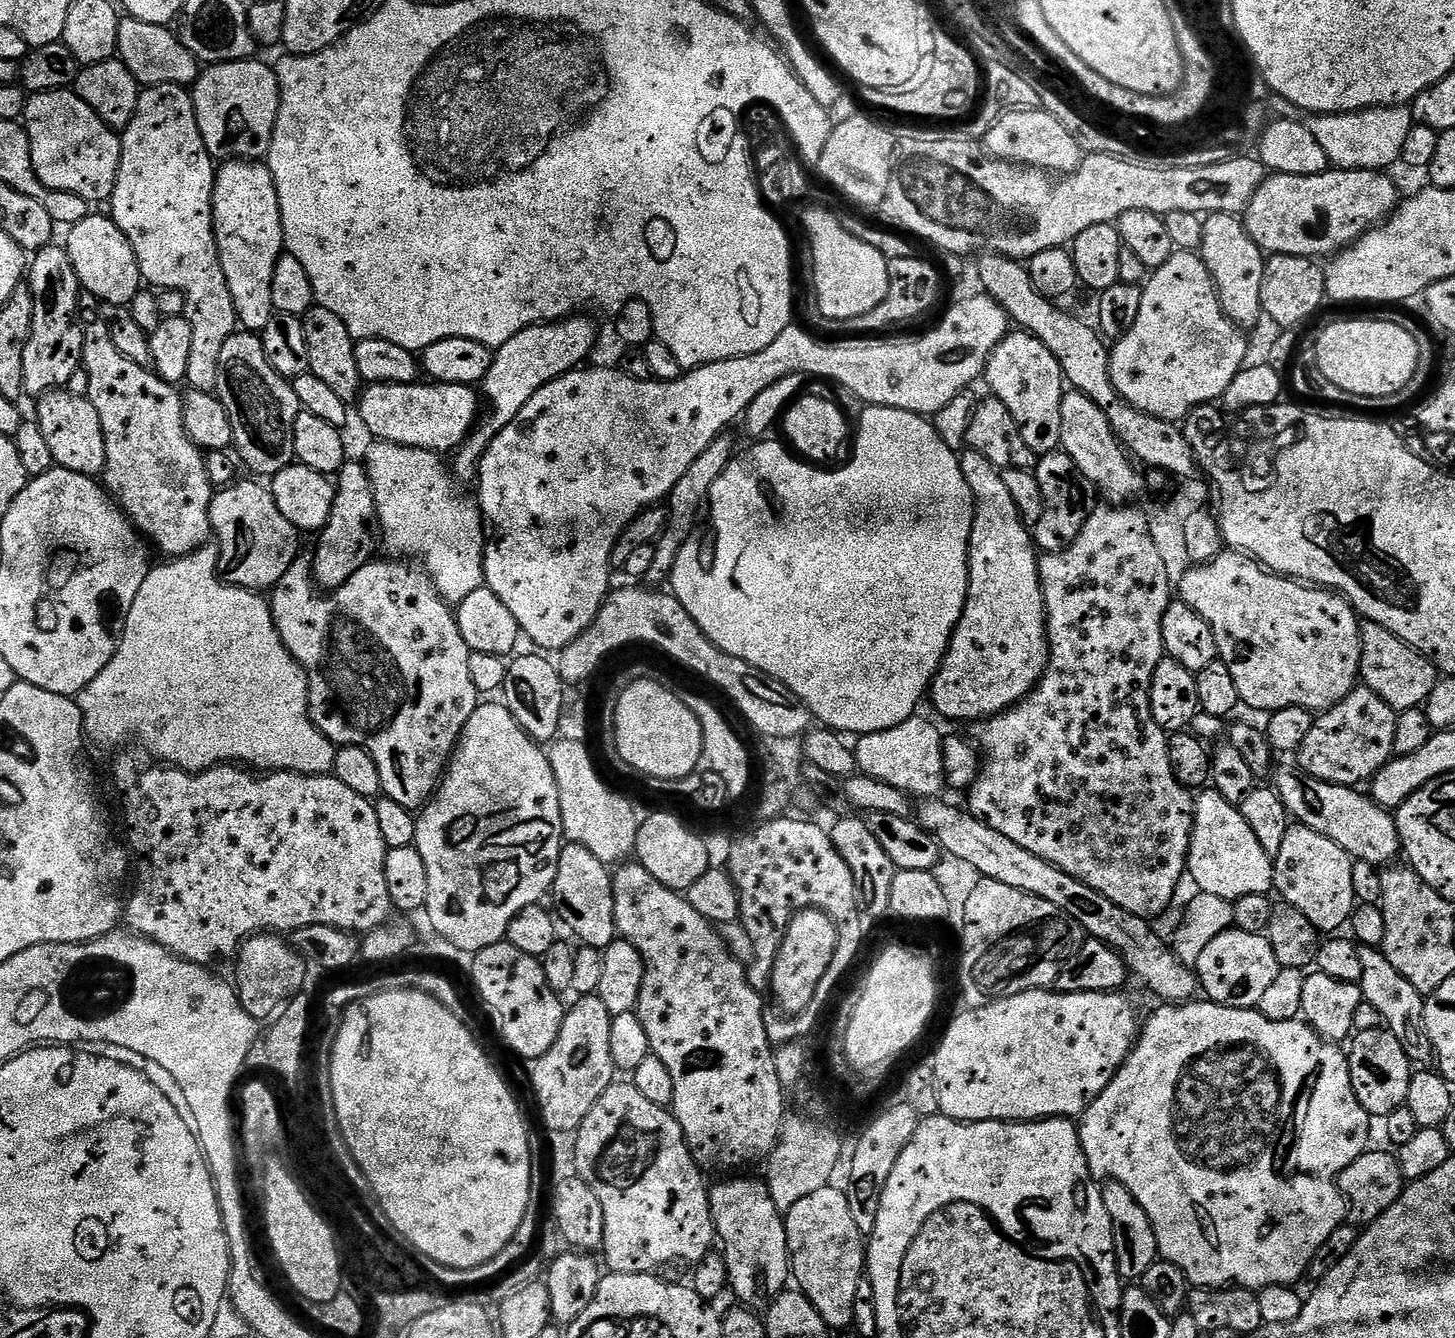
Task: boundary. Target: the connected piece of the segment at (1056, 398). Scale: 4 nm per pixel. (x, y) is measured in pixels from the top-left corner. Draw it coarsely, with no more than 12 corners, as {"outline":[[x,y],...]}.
{"outline":[[1009,331],[988,359],[1037,457],[1060,448],[1064,371],[1036,336]]}

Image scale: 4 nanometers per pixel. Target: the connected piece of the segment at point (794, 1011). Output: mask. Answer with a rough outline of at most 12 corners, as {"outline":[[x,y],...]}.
{"outline":[[822,911],[797,912],[770,992],[785,1015],[809,1006],[837,946]]}

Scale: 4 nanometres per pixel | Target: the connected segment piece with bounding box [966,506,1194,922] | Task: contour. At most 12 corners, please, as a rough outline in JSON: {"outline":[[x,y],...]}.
{"outline":[[1136,506],[1039,557],[1048,668],[975,725],[978,822],[1152,922],[1194,796]]}

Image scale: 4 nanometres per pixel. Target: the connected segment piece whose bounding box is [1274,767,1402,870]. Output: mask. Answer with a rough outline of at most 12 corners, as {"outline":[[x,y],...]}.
{"outline":[[1295,767],[1274,787],[1295,823],[1377,870],[1401,855],[1371,795]]}

